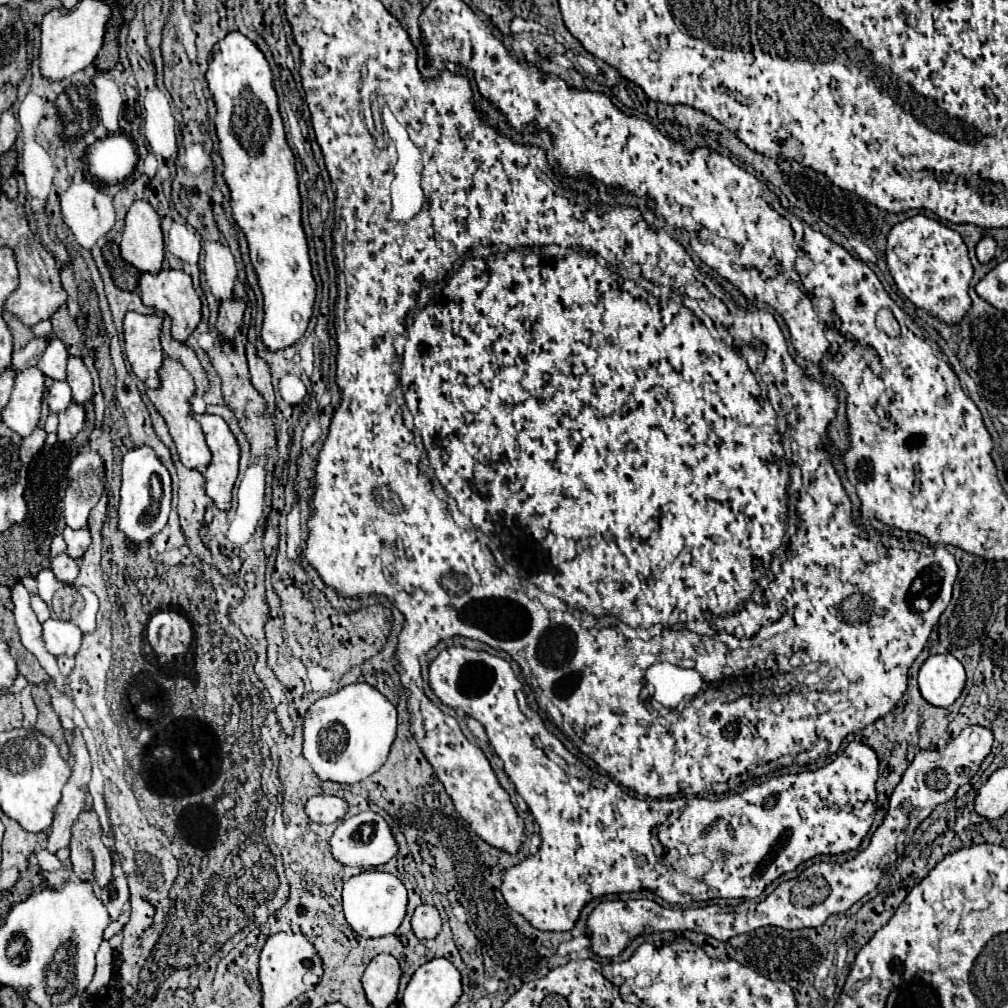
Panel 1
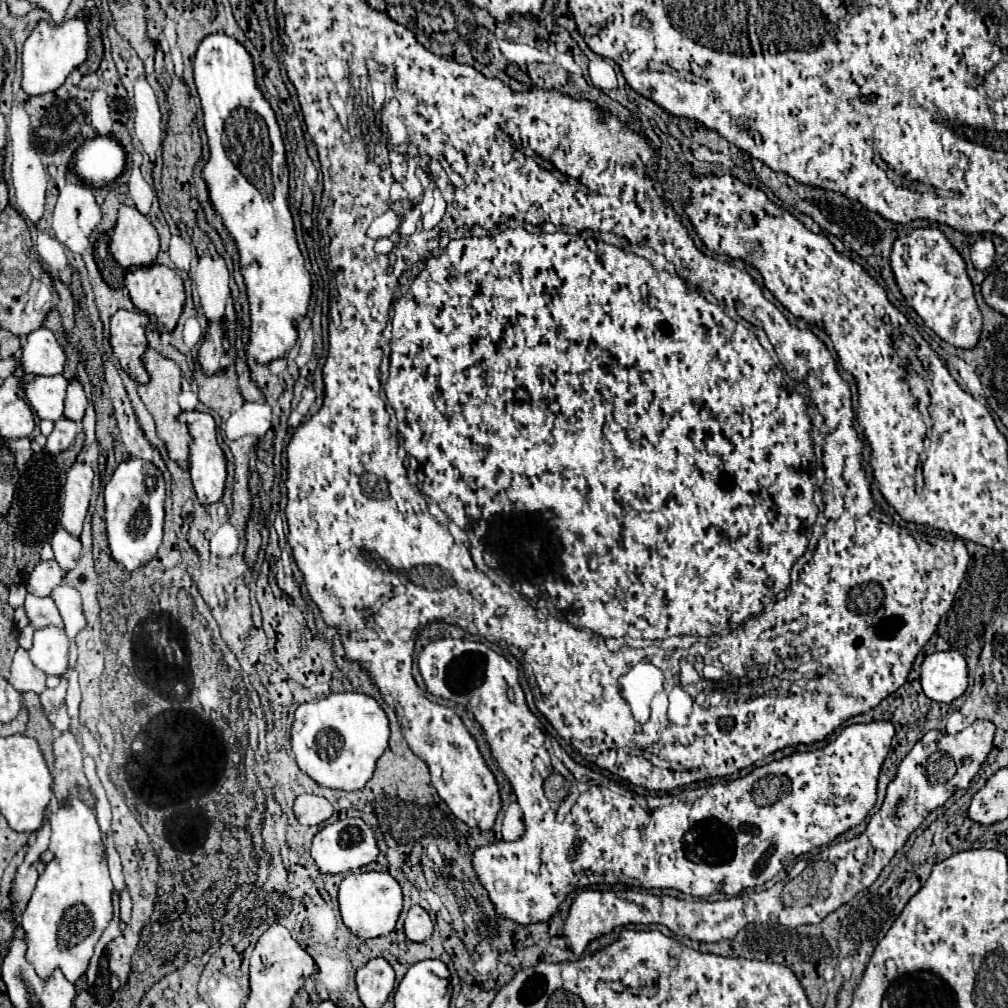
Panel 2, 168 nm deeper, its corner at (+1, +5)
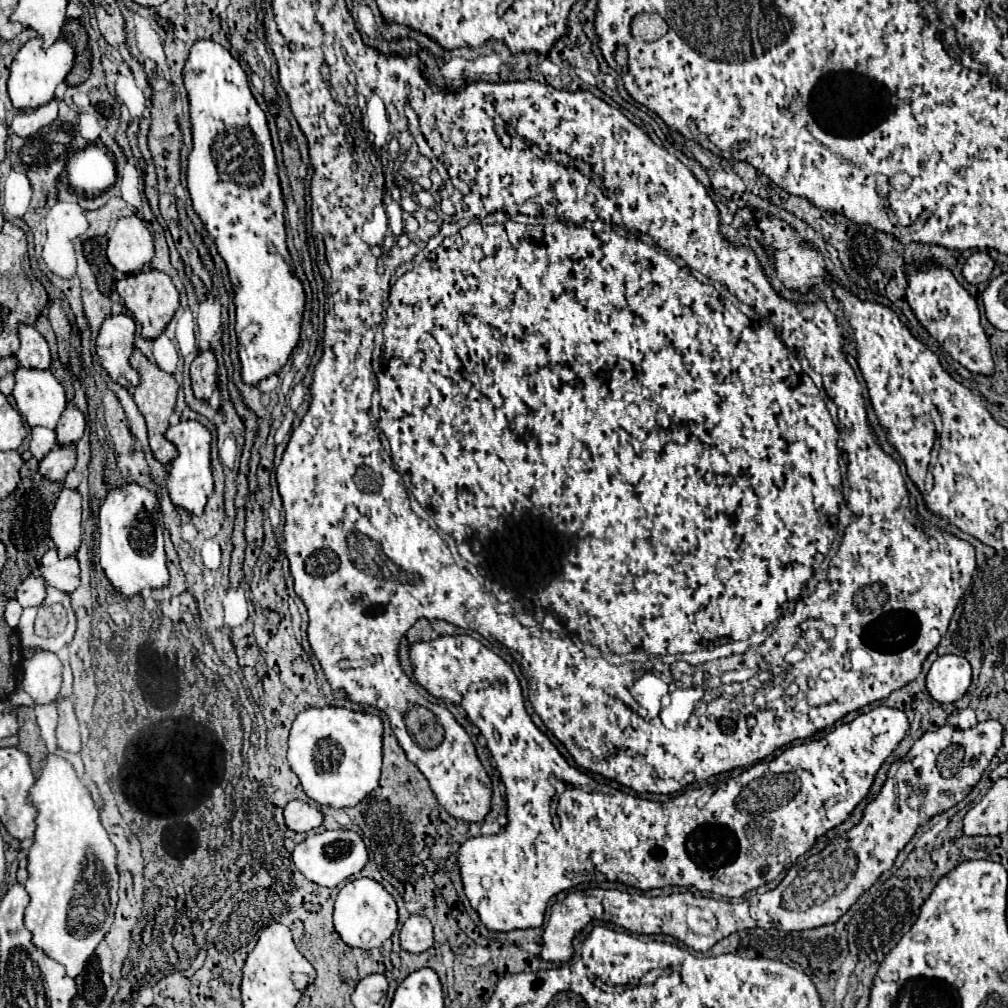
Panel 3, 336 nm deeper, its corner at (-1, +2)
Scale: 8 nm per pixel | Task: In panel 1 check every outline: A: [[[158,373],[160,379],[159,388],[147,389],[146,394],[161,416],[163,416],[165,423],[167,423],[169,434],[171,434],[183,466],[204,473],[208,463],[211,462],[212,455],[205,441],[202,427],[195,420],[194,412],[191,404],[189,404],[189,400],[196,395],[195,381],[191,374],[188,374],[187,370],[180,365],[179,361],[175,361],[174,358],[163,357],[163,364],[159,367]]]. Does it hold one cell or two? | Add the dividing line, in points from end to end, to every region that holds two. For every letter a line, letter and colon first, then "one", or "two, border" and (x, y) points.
A: one

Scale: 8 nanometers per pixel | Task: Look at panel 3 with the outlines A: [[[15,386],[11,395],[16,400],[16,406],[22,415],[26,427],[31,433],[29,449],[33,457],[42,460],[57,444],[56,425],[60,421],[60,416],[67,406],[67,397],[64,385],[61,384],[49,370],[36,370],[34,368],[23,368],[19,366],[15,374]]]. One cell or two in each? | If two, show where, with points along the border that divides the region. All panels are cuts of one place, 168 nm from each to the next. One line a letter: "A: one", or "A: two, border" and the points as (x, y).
A: two, border (29, 429), (35, 425), (42, 425), (54, 430)

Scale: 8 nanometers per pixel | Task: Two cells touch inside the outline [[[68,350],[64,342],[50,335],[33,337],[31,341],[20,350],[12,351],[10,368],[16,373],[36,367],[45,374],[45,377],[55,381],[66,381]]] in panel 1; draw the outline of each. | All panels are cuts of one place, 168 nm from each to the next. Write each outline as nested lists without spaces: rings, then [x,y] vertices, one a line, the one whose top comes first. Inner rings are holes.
[[[51,334],[43,337],[33,337],[25,347],[17,351],[12,351],[10,368],[15,370],[16,373],[22,373],[23,370],[37,367],[40,355],[43,354],[50,338],[52,338]]]
[[[52,336],[43,354],[40,355],[39,363],[37,363],[36,368],[39,368],[39,370],[45,374],[45,377],[48,376],[55,381],[66,381],[66,369],[69,356],[70,354],[68,354],[64,342]]]

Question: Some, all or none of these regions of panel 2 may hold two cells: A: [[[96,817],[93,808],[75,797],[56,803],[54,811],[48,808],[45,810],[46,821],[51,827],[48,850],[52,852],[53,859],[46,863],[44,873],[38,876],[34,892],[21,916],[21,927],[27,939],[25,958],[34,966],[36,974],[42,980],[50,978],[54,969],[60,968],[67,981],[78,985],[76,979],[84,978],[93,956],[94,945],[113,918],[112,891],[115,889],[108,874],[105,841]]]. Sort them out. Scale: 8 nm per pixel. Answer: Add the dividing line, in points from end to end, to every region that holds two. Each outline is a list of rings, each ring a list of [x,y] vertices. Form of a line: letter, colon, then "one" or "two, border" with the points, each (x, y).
A: one

